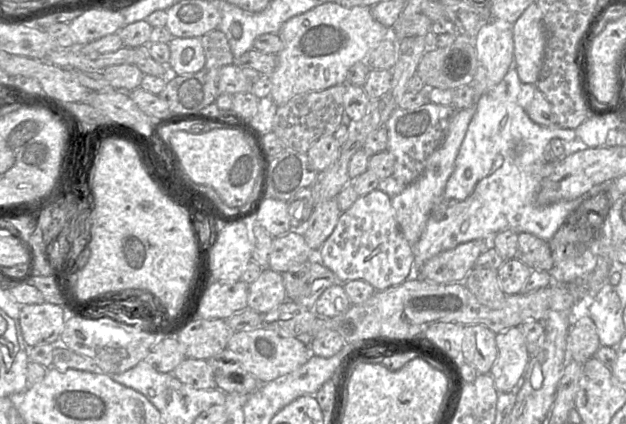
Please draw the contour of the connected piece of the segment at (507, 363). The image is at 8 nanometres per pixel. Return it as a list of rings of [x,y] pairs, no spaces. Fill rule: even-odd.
[[[520,327],[496,334],[497,358],[490,374],[499,393],[515,392],[529,361]]]

